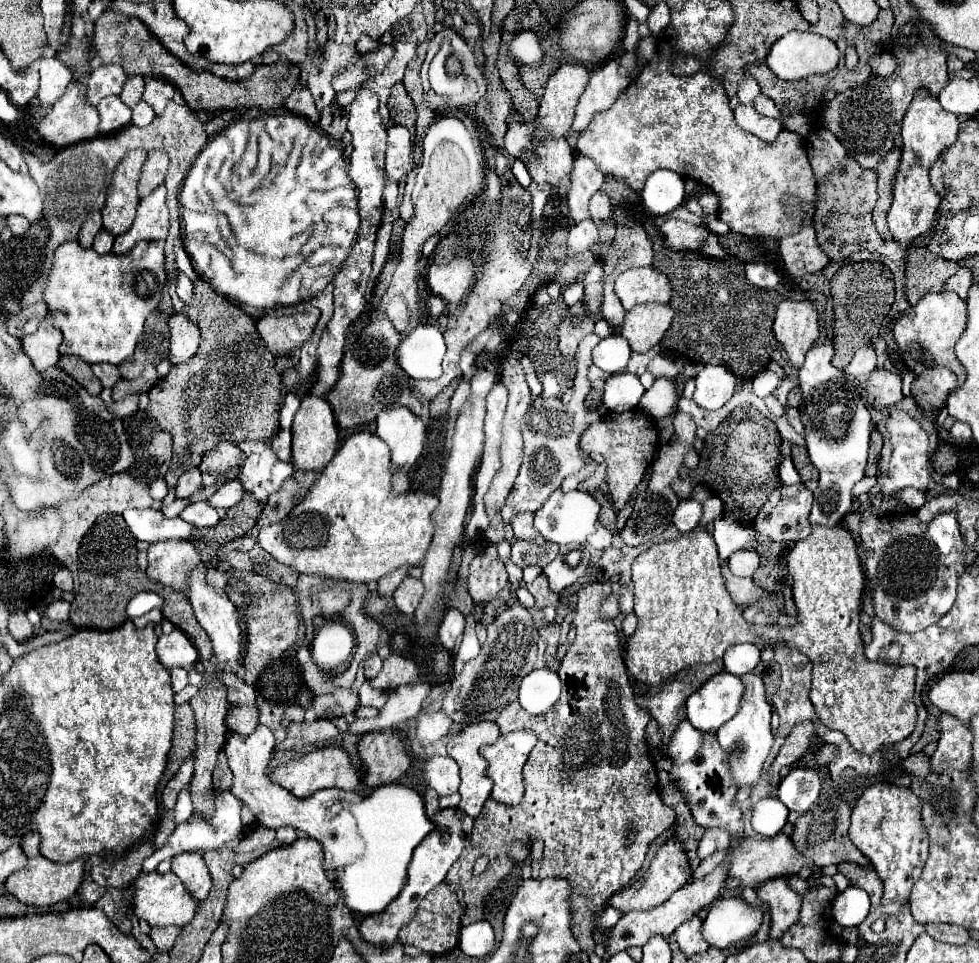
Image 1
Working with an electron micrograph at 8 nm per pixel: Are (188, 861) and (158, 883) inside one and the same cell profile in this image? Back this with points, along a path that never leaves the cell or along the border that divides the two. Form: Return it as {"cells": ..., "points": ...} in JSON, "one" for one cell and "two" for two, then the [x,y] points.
{"cells":"two","points":[[170,871],[181,879],[187,890],[198,900],[198,905]]}

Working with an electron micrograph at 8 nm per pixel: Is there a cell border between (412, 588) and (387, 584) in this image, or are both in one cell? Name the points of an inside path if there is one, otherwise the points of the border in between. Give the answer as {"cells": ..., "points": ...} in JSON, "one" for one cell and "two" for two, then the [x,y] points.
{"cells":"two","points":[[391,598],[392,595],[395,593],[395,590],[399,587],[399,584],[409,575]]}

